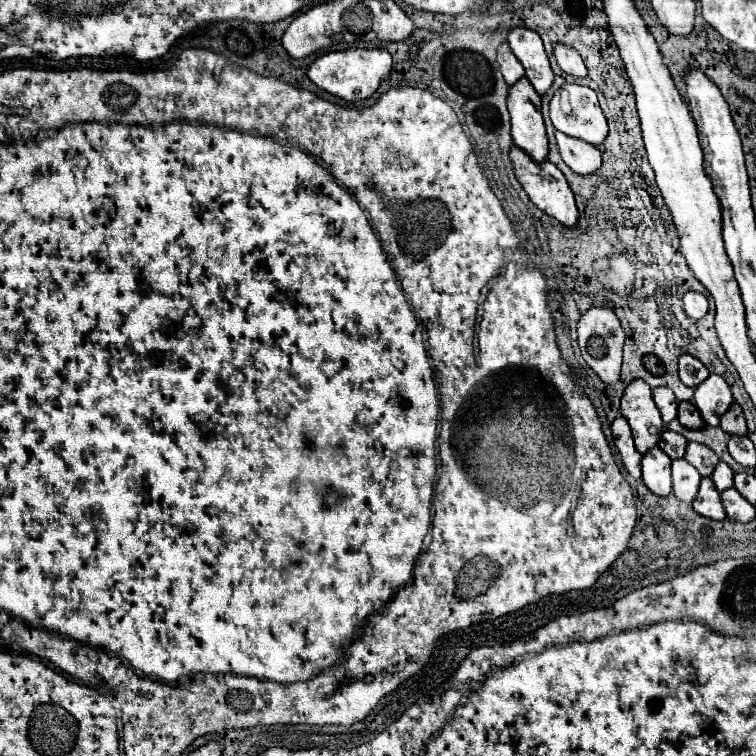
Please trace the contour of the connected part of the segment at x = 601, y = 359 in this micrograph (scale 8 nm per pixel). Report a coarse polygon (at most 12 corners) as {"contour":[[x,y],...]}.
{"contour":[[611,308],[577,322],[579,350],[605,384],[621,370],[625,332]]}

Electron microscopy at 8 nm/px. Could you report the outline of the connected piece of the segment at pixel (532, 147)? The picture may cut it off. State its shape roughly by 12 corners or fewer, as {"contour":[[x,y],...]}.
{"contour":[[527,78],[509,86],[513,142],[547,160],[541,96]]}

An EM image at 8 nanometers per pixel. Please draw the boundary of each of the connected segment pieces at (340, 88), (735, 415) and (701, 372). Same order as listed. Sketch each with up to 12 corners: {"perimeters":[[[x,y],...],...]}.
{"perimeters":[[[383,48],[327,52],[311,82],[347,102],[369,98],[391,72]],[[737,402],[721,416],[721,428],[733,436],[747,434]],[[691,354],[679,358],[679,378],[699,386],[709,370]]]}

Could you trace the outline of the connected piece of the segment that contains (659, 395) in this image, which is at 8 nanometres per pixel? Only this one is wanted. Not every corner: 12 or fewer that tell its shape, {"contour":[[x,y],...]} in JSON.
{"contour":[[655,388],[653,400],[663,422],[677,418],[677,400],[669,388]]}

